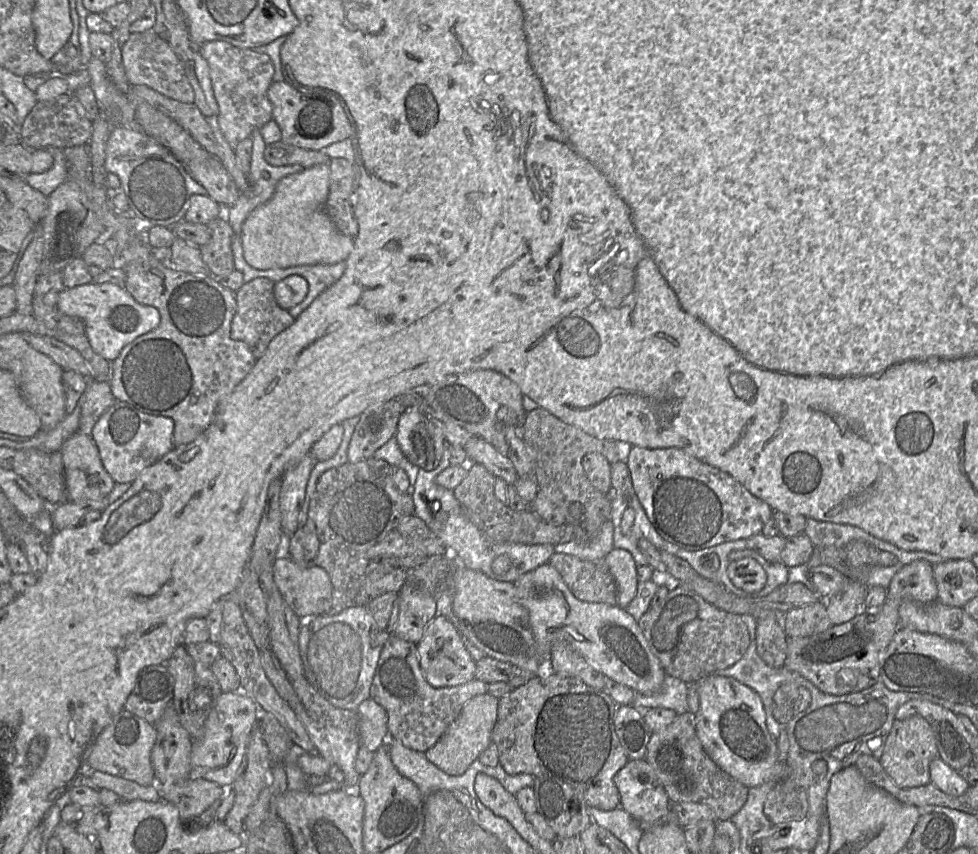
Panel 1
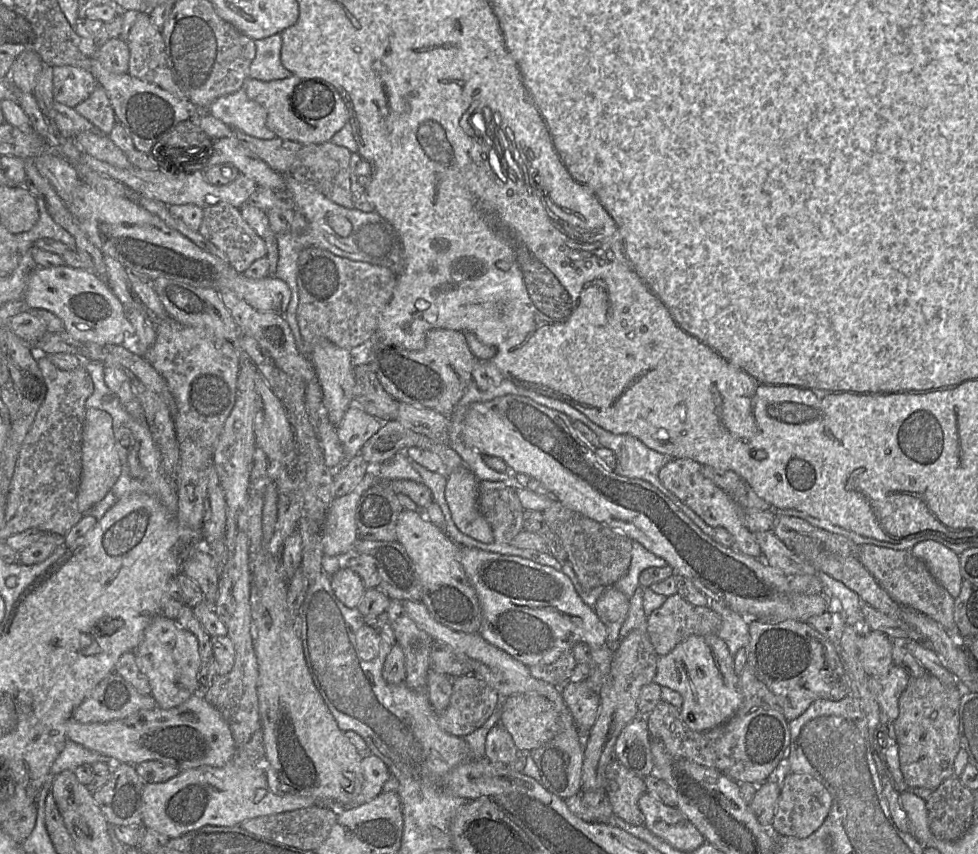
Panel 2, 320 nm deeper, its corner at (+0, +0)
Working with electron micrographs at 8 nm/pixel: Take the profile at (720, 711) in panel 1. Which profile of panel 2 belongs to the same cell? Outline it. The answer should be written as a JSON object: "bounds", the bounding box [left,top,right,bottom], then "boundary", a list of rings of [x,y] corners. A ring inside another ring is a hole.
{"bounds":[653,634,742,731],"boundary":[[[717,634],[689,636],[668,654],[659,656],[653,682],[682,696],[681,719],[693,731],[706,731],[726,722],[742,703],[734,656]]]}

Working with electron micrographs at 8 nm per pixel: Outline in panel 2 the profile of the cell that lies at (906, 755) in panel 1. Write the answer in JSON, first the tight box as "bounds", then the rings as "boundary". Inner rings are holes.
{"bounds":[893,672,962,791],"boundary":[[[927,672],[920,677],[909,678],[907,687],[899,697],[899,715],[893,721],[900,770],[909,789],[928,788],[934,791],[944,780],[954,776],[954,761],[960,750],[958,728],[962,692],[959,683],[957,687],[947,687],[937,677]]]}

